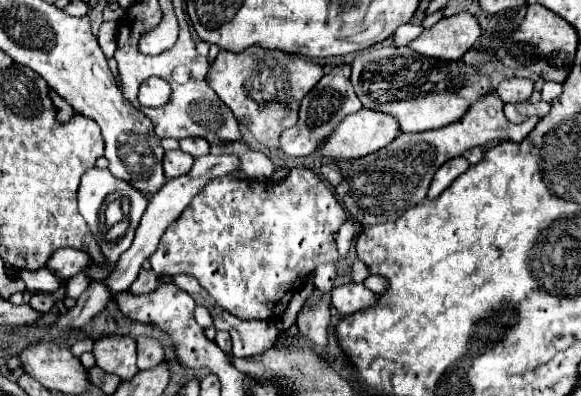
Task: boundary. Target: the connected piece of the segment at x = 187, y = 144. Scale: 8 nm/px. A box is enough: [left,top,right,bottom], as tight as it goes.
[180,138,210,158]

